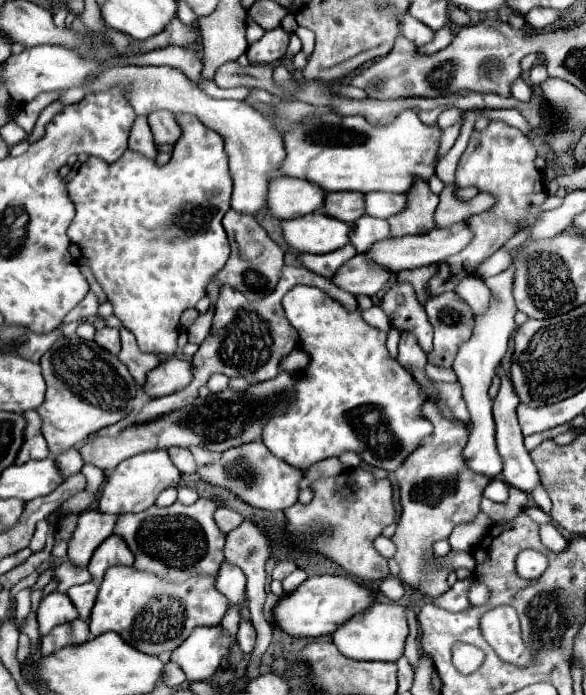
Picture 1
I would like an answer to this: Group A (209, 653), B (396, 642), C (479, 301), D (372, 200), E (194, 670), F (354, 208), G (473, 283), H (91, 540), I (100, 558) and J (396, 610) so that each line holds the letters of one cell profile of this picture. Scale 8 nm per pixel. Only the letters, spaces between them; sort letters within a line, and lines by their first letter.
A E
B J
C G
D
F
H
I

